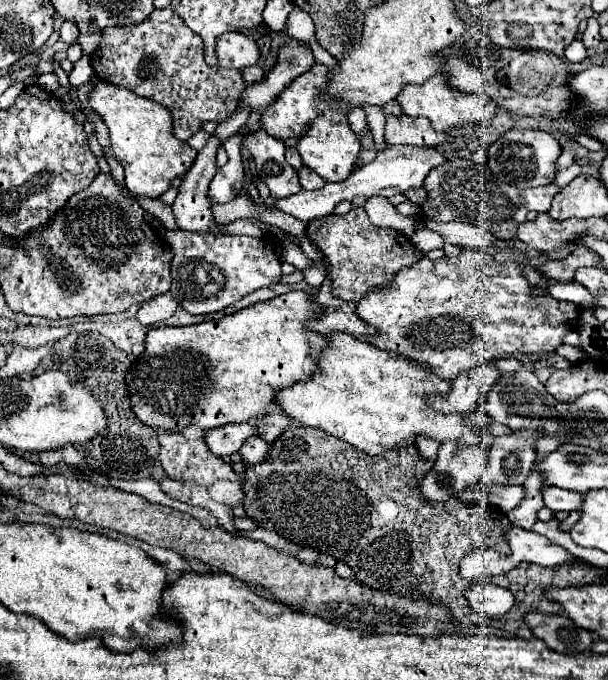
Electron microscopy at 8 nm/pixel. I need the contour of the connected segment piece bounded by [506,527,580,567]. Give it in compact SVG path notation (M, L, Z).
M512 527L506 533L506 541L512 549L512 557L516 563L528 561L542 567L558 567L558 565L574 565L580 559L570 555L564 547L550 543L544 535L534 531Z

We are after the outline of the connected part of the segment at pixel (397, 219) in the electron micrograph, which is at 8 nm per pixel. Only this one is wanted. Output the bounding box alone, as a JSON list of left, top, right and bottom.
[366,197,416,237]

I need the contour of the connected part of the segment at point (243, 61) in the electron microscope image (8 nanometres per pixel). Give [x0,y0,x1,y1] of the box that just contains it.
[216,31,260,71]

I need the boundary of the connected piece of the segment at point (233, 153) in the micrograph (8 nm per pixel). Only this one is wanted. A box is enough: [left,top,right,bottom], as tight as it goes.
[210,135,246,203]

